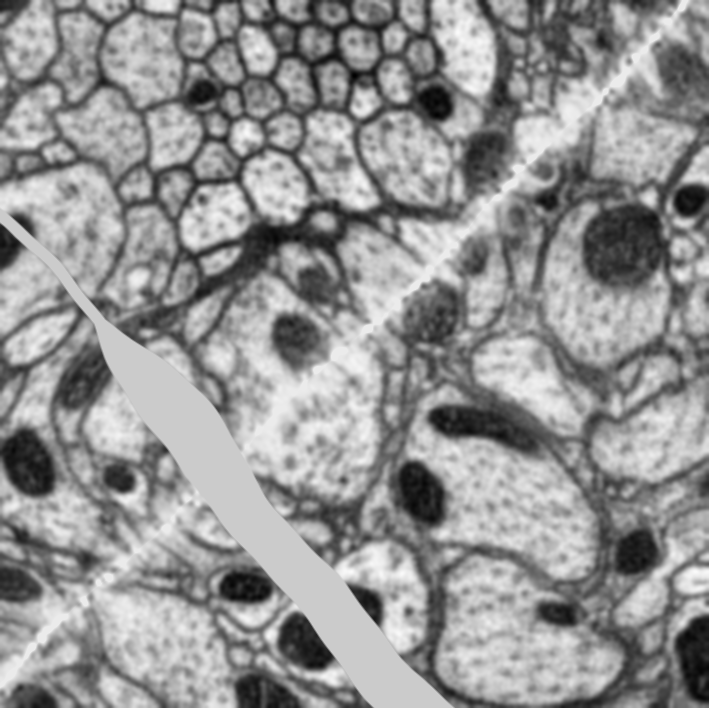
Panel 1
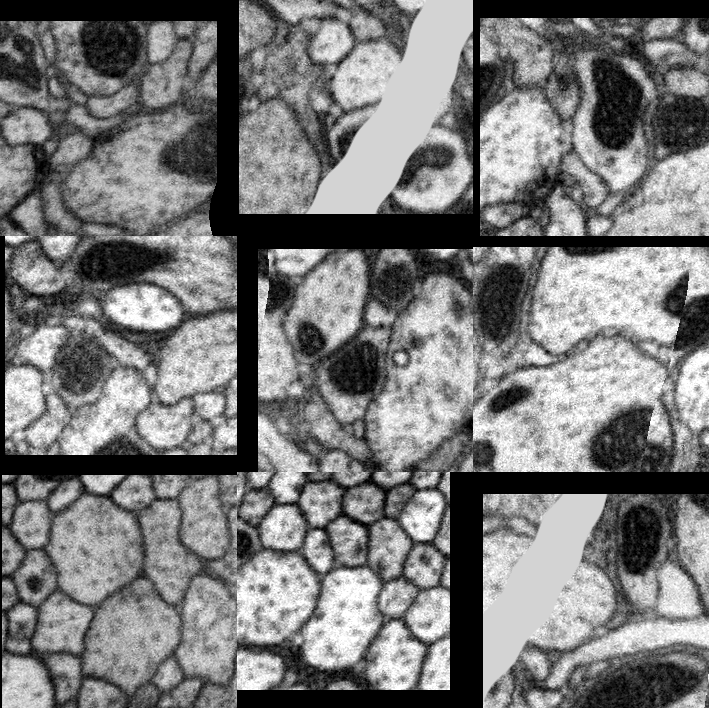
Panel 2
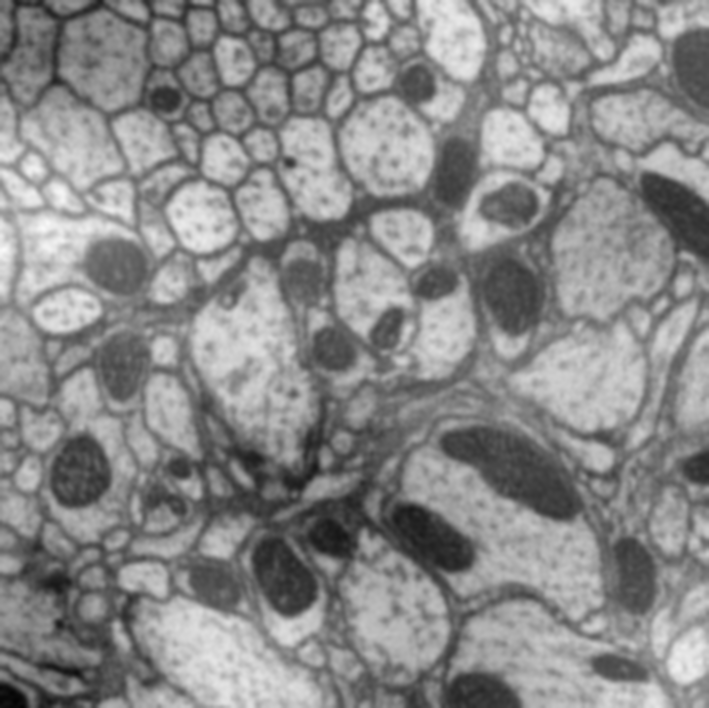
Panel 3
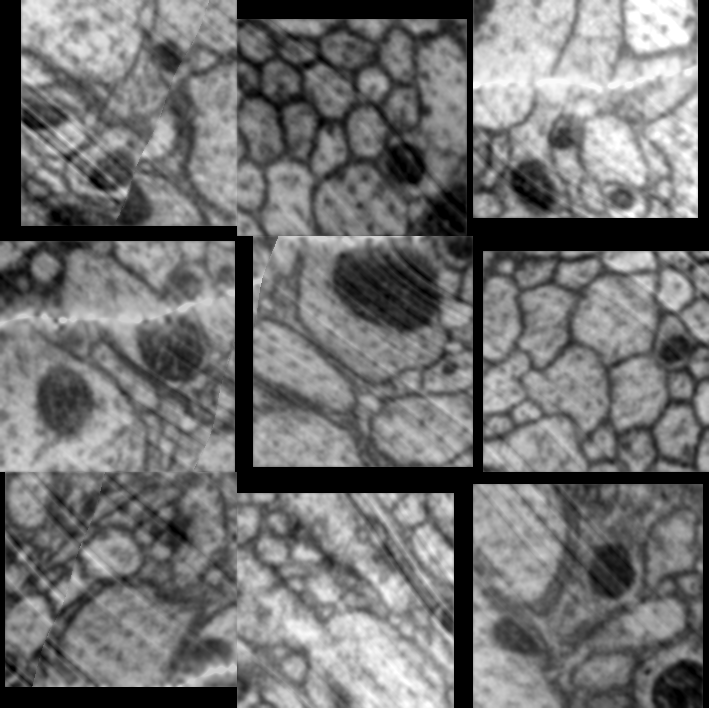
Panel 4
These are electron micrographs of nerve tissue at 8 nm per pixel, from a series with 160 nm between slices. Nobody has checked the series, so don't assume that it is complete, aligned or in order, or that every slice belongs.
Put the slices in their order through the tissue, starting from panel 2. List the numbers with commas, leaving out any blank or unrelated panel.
2, 3, 1, 4

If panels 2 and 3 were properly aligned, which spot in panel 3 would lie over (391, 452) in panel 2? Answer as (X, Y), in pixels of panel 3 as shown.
(284, 432)

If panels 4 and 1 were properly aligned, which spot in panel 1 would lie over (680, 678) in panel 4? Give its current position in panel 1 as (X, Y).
(699, 633)

